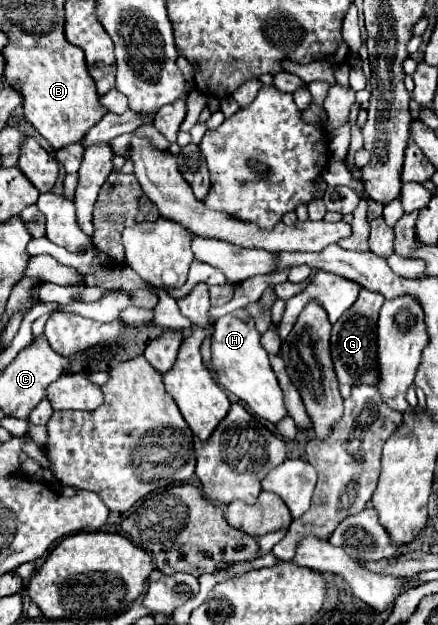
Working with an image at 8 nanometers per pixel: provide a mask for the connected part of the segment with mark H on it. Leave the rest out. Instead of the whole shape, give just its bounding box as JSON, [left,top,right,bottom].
[212,309,286,423]

